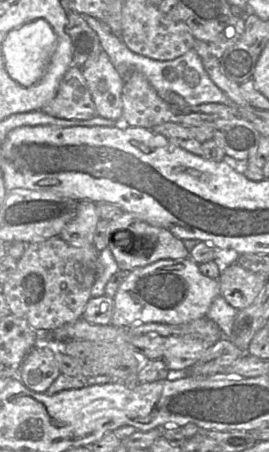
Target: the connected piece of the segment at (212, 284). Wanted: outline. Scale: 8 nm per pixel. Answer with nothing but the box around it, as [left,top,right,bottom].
[110,257,220,327]

